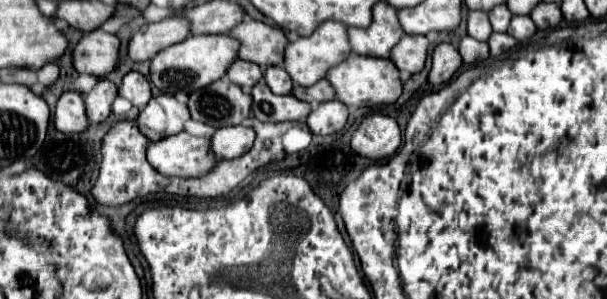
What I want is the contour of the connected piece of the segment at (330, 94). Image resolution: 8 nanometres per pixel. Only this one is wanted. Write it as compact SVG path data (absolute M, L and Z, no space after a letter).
M321 80L321 82L317 82L317 84L309 86L309 88L295 86L293 88L293 96L299 98L299 100L303 100L303 102L309 102L311 106L317 106L321 102L327 102L327 100L337 98L329 80Z

